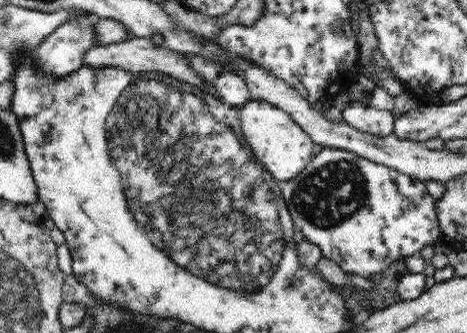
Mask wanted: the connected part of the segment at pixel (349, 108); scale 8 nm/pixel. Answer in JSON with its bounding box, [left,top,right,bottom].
[343,102,394,136]

